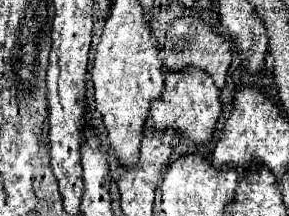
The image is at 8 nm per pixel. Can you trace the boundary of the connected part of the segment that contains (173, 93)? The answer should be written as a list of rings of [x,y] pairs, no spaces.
[[[188,67],[188,69],[180,69],[180,71],[170,71],[170,73],[166,73],[166,85],[164,85],[162,97],[154,99],[152,107],[150,107],[152,127],[156,127],[156,129],[172,127],[180,135],[184,135],[190,143],[204,145],[204,143],[212,141],[214,125],[222,113],[218,95],[220,95],[220,91],[214,85],[212,77],[208,73],[204,73],[202,69]]]

